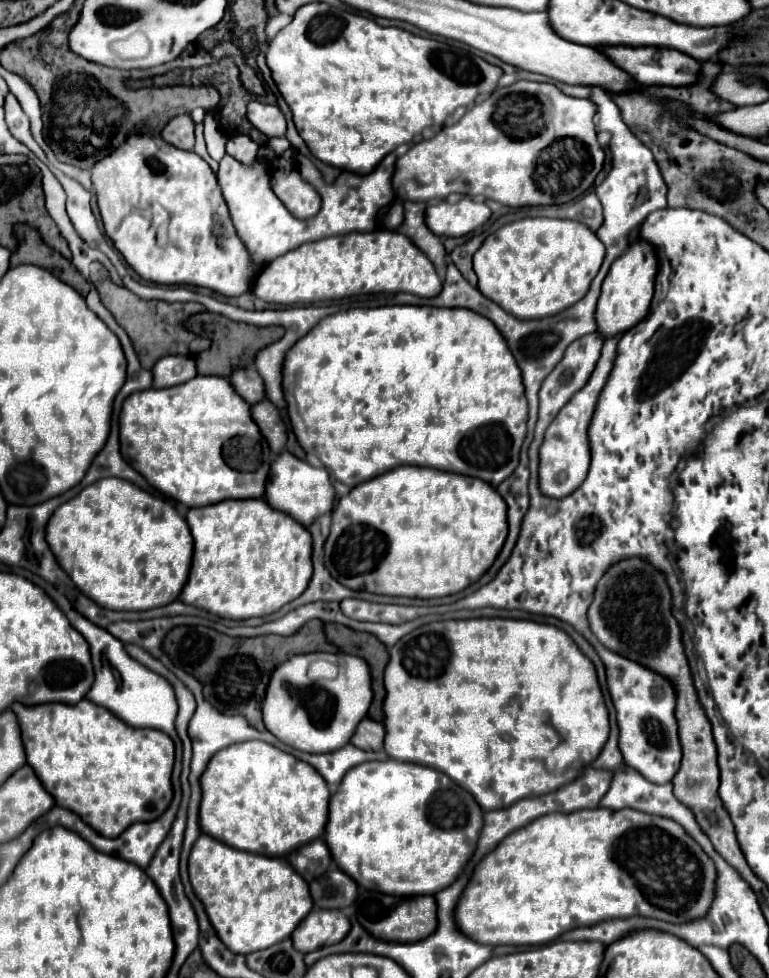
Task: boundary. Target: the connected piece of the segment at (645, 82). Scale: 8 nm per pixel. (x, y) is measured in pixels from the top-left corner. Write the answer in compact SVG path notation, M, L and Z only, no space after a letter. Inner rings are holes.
M596 48L598 52L606 54L620 70L630 74L638 86L688 86L694 84L700 72L698 60L692 60L690 56L684 56L682 52L670 50L670 48Z

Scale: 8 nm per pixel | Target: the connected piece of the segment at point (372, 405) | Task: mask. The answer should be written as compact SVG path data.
M380 306L380 308L354 308L346 312L338 312L326 316L308 332L308 336L300 338L286 354L284 362L284 396L288 400L288 412L292 430L298 442L306 452L314 450L322 466L334 472L334 478L344 482L346 486L356 486L372 474L380 474L392 470L396 466L426 466L444 472L456 472L464 476L474 476L492 486L504 482L520 462L520 446L526 436L528 422L528 404L524 402L524 384L520 376L520 368L508 352L506 340L500 336L498 328L484 320L478 312L468 312L468 308L432 308L432 306Z

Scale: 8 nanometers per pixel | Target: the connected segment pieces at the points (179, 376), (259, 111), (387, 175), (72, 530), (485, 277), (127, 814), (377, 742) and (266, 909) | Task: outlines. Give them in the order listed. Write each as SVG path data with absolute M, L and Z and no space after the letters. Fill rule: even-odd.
M182 354L160 358L152 368L152 372L154 372L154 388L170 388L176 384L184 384L198 374L196 360L192 356Z
M252 100L252 102L248 104L246 116L248 116L248 120L250 120L260 132L264 132L268 138L284 136L284 132L286 132L286 120L284 120L282 112L278 110L278 106L262 104L262 102L258 102L258 100Z
M388 154L370 174L360 176L352 172L342 172L332 184L316 186L316 192L322 198L322 208L316 216L308 220L294 218L286 210L286 206L278 200L270 184L274 166L266 160L240 164L238 160L232 160L232 156L224 156L220 160L220 170L216 176L222 188L222 196L228 204L228 212L234 222L234 228L240 240L244 240L244 246L248 248L248 254L252 258L256 272L260 272L274 258L278 258L280 254L286 254L288 250L298 248L300 244L314 242L328 236L340 236L348 232L376 230L380 208L386 208L396 200L396 192L392 188L394 164L396 164L396 156Z
M102 478L64 502L48 522L48 544L76 588L112 610L150 610L176 600L188 580L194 552L190 528L170 502L136 488L128 480L116 478Z
M524 218L502 226L482 242L474 254L474 272L478 276L480 292L492 302L500 304L500 308L504 308L508 314L516 318L546 318L570 308L586 296L602 260L604 244L586 224L560 218Z
M80 700L74 706L68 704L36 704L36 706L24 706L20 702L12 704L12 710L18 716L20 722L20 730L22 730L22 740L24 740L24 748L28 754L28 764L36 770L38 778L42 780L44 788L54 796L56 804L62 808L68 808L72 812L76 812L88 826L92 826L98 834L102 836L120 836L120 832L124 832L124 828L128 828L128 824L134 824L138 820L156 820L158 816L164 814L164 808L168 808L168 804L172 802L174 790L172 790L172 768L174 768L174 742L168 734L160 732L160 730L152 730L152 728L132 728L126 722L122 722L118 716L114 716L110 710L106 710L104 706L98 706L90 700Z
M364 718L358 724L356 734L352 736L352 744L362 750L378 752L384 748L384 736L386 736L386 728L382 722L376 722L372 718Z
M202 834L190 852L190 882L202 900L220 940L236 954L250 954L290 938L296 926L312 912L308 882L286 858L268 858L226 846Z

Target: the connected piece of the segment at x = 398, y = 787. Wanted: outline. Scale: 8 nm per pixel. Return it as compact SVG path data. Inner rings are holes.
M386 760L386 762L364 762L356 768L352 768L344 776L344 780L340 784L340 790L330 800L330 816L328 816L324 840L326 840L326 844L332 852L334 862L340 866L340 870L348 872L348 876L352 876L360 886L364 886L368 890L378 890L378 892L384 892L384 894L392 894L392 896L420 896L420 894L436 894L436 892L448 888L464 872L466 864L474 856L476 840L480 838L480 826L484 826L484 810L480 808L480 804L476 804L476 800L470 792L466 792L464 788L454 784L446 774L442 774L434 768L428 768L428 766L420 766L420 764Z

